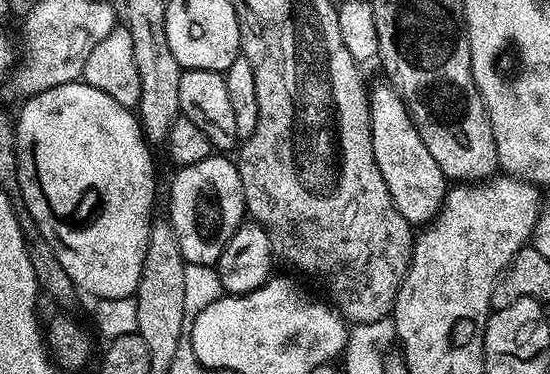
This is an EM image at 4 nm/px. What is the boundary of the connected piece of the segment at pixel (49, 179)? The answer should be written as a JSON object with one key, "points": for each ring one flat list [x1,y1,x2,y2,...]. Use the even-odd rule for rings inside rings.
{"points":[[75,82,73,84,61,84,55,88,49,88,43,92,33,93,29,97,31,100,27,102,22,108,22,113,17,113,16,116,16,131,18,134,18,181,20,182,20,200,24,207,28,210,28,214,32,214,32,218,36,222,36,226,40,230,40,234,44,234,44,242,48,242,48,246,52,246,52,254,56,254,56,258,60,258,60,266,64,266,64,270,68,270,68,278,72,278,75,289,79,293,87,292,90,296,99,296,103,302,112,300,124,300,133,297,138,290,138,283,140,282,140,274,144,266,144,254,148,250,148,234,150,233,150,226,154,212,154,160,150,157,151,145,148,143,141,123,133,111,124,106,120,106,120,102,116,102,116,98,108,98,108,94,104,94,104,90,96,90,96,86,85,82]]}

